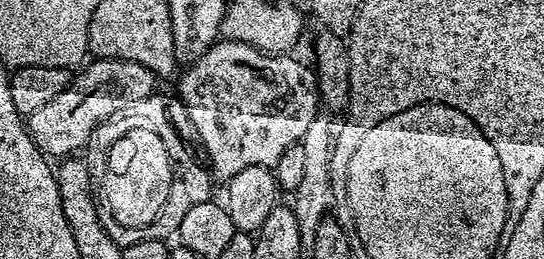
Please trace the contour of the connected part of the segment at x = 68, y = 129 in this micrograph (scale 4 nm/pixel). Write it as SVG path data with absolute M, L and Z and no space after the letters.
M95 58L83 68L80 74L76 73L72 77L66 88L53 96L53 100L41 104L37 112L28 114L25 118L27 130L37 148L55 160L74 155L83 145L84 149L92 141L96 126L131 108L126 106L139 101L142 103L156 93L157 75L141 64L133 64L133 60Z

